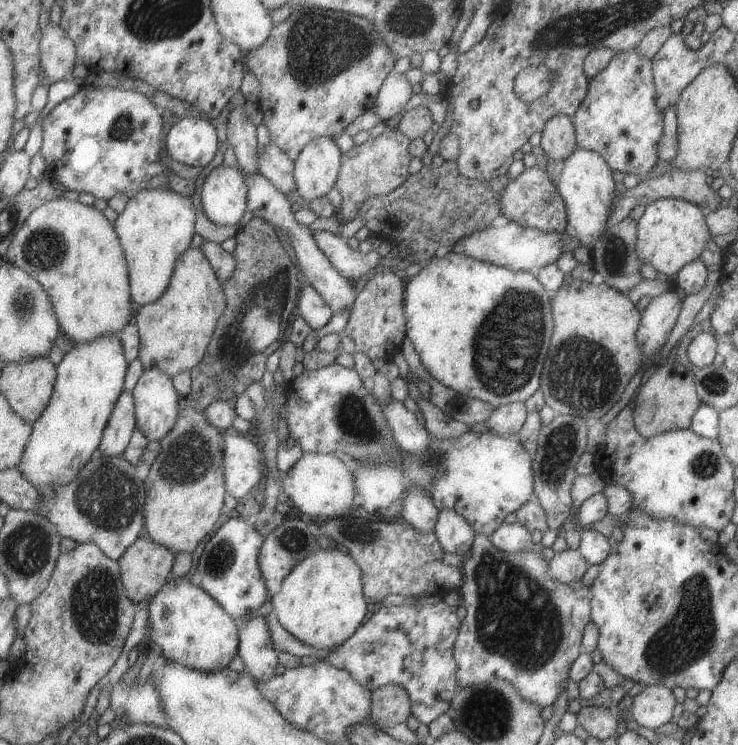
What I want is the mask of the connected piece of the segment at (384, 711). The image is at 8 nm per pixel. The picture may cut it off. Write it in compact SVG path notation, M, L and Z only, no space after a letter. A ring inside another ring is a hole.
M394 683L371 691L370 722L385 725L405 723L410 715L410 701L407 692Z

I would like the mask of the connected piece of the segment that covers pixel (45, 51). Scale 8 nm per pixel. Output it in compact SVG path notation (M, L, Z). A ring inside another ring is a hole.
M48 22L41 30L38 50L40 68L51 83L70 77L76 64L74 45L59 26Z

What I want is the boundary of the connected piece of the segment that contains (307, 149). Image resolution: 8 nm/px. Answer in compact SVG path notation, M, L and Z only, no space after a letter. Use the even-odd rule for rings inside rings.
M316 137L303 146L294 161L292 174L296 191L304 205L323 197L334 187L340 170L340 157L333 139Z

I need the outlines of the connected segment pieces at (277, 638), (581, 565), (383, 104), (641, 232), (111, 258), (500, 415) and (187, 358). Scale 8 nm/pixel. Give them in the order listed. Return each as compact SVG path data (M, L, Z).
M271 609L268 613L263 613L267 627L270 631L273 649L277 652L285 652L300 657L314 657L318 660L325 659L331 649L317 649L310 645L303 645L297 638L287 633L287 630L277 621L275 612Z
M563 550L555 553L548 562L548 574L550 578L560 584L575 583L583 577L588 569L588 563L579 554L578 550Z
M389 72L379 88L375 103L371 109L378 115L379 121L386 122L393 115L402 113L409 105L411 84L404 74Z
M675 198L651 202L636 223L634 252L641 264L647 262L659 277L672 280L677 272L690 261L700 257L708 237L704 222L705 211L695 204Z
M63 198L45 202L27 216L3 259L43 286L51 298L59 328L73 343L91 341L108 333L119 334L128 324L132 301L124 253L112 222L93 206L83 206L76 200Z
M516 401L494 408L489 419L484 423L493 435L510 437L519 432L525 421L527 410L524 402Z
M189 246L176 260L167 289L154 302L142 305L135 314L139 334L138 360L143 369L155 366L169 377L180 371L191 371L201 361L207 344L225 307L222 284L215 277L207 258L199 247Z

